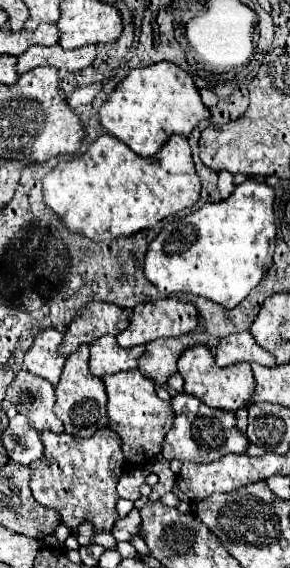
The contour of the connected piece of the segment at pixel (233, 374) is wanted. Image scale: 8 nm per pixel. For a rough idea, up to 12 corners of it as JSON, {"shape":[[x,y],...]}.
{"shape":[[205,343],[179,357],[183,391],[237,411],[253,395],[249,363],[219,367]]}

